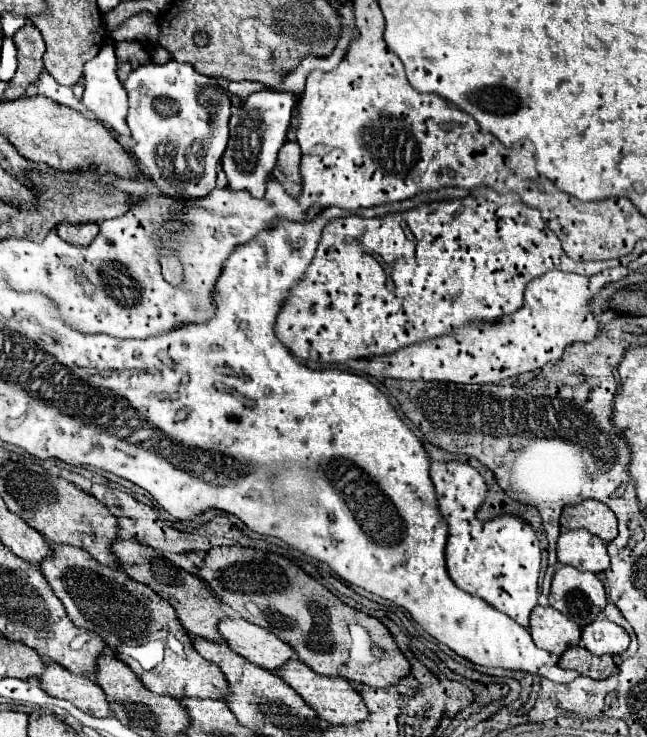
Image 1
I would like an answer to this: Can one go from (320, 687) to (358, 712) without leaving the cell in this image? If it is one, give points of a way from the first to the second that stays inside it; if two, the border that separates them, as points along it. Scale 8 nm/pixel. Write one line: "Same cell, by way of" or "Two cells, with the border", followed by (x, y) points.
Same cell, by way of (340, 700)

